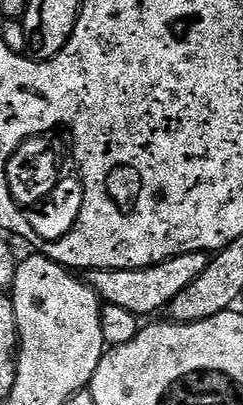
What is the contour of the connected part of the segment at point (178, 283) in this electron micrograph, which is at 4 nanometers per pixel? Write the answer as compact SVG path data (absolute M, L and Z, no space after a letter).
M182 253L147 269L92 269L85 280L95 290L100 302L124 308L139 319L147 319L144 317L158 309L166 310L171 301L177 299L177 295L181 295L181 291L185 291L201 271L205 271L208 260L205 253Z

